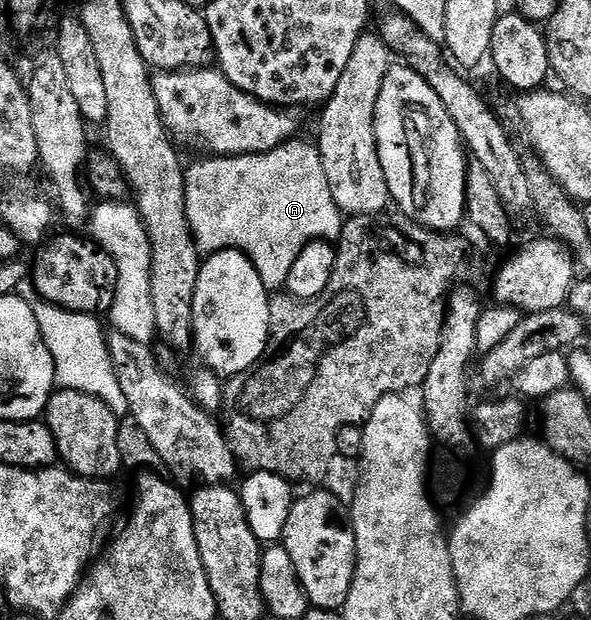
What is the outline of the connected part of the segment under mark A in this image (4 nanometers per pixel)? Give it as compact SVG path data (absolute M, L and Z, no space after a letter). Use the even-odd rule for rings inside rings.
M293 140L283 142L278 148L274 148L265 154L243 154L237 158L222 158L219 156L204 156L201 162L196 162L193 166L189 165L186 170L184 187L186 188L186 216L188 226L192 230L192 239L196 242L197 249L201 255L207 256L216 254L219 250L240 250L254 264L258 276L262 276L262 284L269 292L276 292L287 283L290 276L290 268L294 268L294 260L310 243L317 240L336 240L339 239L345 219L342 217L340 209L334 204L334 196L330 192L330 184L326 180L326 168L322 168L322 156L315 145L308 142Z

